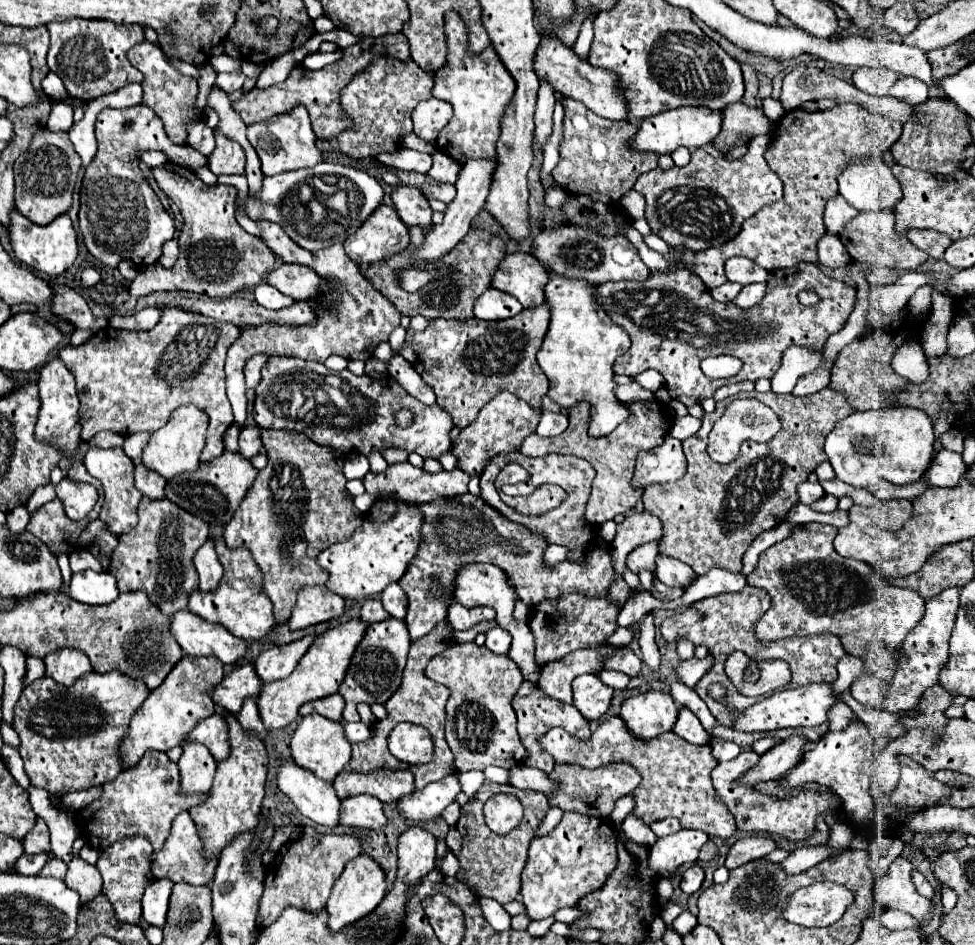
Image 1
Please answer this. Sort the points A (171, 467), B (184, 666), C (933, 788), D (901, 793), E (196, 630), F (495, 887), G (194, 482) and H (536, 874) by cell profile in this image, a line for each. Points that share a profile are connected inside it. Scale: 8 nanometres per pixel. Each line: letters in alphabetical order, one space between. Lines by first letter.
A
B
C D
E
F
G
H

